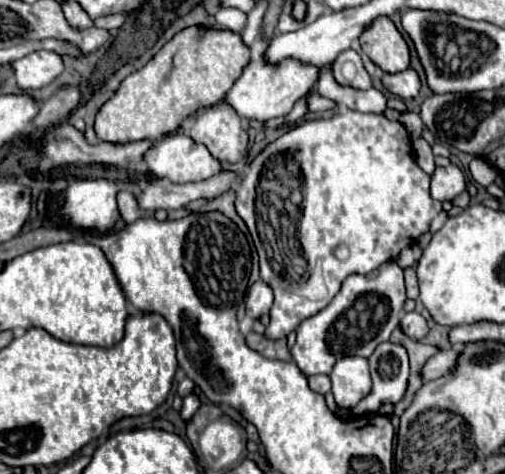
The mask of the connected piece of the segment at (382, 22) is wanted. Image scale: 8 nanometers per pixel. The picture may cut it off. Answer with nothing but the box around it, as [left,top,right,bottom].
[359,17,409,73]

